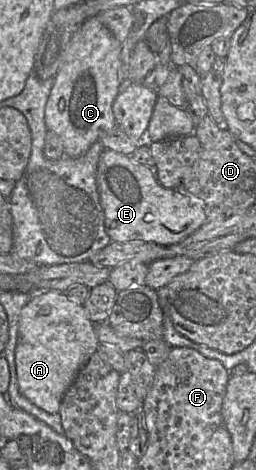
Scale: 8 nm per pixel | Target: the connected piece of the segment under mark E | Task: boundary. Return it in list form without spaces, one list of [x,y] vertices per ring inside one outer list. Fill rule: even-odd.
[[[110,149],[101,154],[96,182],[105,216],[105,231],[113,242],[152,242],[161,246],[180,243],[205,221],[203,204],[180,186],[166,189],[156,179],[155,172]]]

